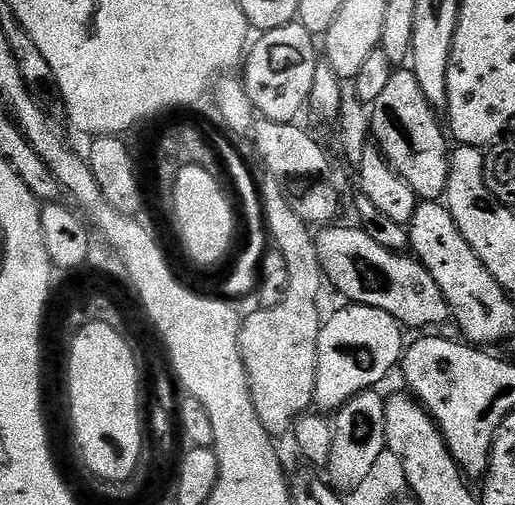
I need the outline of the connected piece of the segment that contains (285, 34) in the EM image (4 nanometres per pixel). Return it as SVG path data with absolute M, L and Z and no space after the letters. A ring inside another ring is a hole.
M296 21L272 31L262 32L258 38L256 43L254 40L250 44L241 67L241 78L249 101L262 118L278 123L296 122L311 98L311 59L317 54L316 36L311 35L309 29Z

